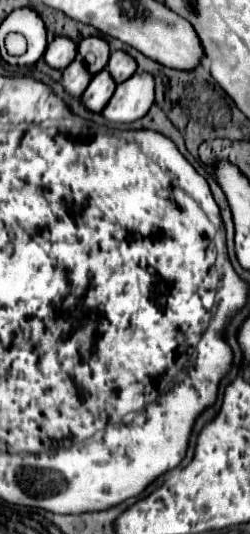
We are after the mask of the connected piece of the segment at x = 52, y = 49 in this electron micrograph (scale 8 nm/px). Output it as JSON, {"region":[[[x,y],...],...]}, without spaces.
{"region":[[[55,37],[53,43],[47,45],[47,51],[43,55],[43,59],[47,61],[49,67],[53,69],[65,69],[73,59],[77,57],[77,45],[73,41],[69,41],[67,37]]]}

